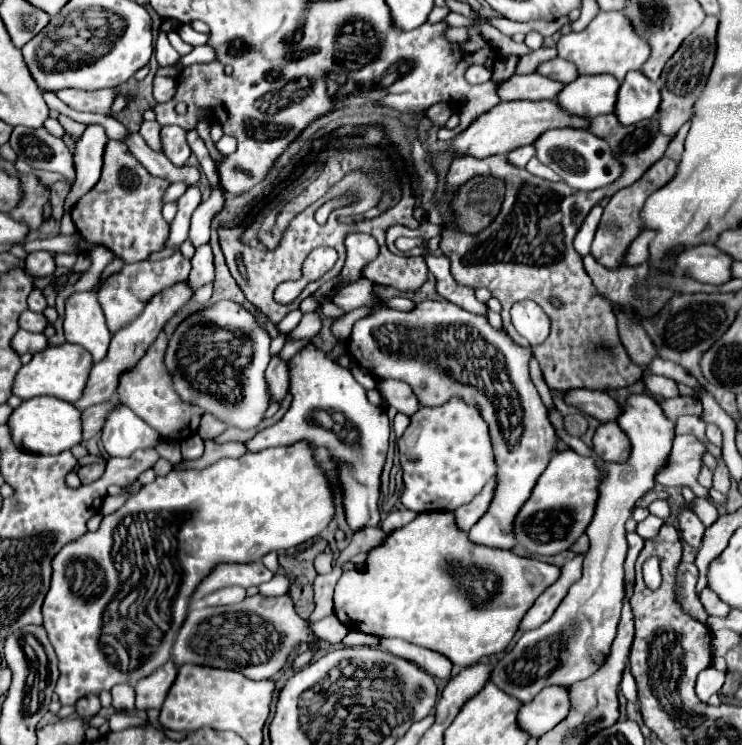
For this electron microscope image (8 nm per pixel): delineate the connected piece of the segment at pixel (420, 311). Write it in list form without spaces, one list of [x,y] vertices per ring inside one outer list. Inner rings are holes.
[[[447,300],[419,302],[409,312],[375,308],[371,316],[357,320],[353,324],[347,350],[355,358],[355,362],[359,362],[359,366],[365,368],[377,380],[393,378],[407,382],[423,406],[441,406],[449,402],[449,398],[453,396],[461,396],[461,400],[469,402],[471,406],[477,406],[493,438],[493,454],[497,462],[497,486],[489,510],[469,530],[469,538],[477,544],[493,548],[507,548],[507,550],[513,548],[517,544],[517,540],[513,538],[513,518],[517,510],[521,510],[521,506],[529,500],[529,494],[537,484],[537,478],[543,474],[551,456],[557,450],[557,436],[547,418],[547,408],[541,402],[541,396],[537,394],[529,378],[527,362],[531,358],[531,350],[517,346],[507,334],[491,328],[485,316],[465,312],[463,308]]]

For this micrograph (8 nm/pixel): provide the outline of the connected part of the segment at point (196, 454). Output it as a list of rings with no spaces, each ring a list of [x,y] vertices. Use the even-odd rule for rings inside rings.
[[[199,434],[189,436],[183,444],[181,444],[181,452],[185,460],[197,460],[203,456],[203,440]]]

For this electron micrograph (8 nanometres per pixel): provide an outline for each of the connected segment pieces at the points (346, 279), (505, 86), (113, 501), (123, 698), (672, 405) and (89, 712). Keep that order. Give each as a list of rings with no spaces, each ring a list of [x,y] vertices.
[[[347,234],[345,236],[345,248],[347,248],[347,260],[345,266],[341,270],[341,274],[337,278],[333,278],[333,282],[327,282],[319,292],[317,298],[329,298],[333,296],[339,288],[357,282],[361,278],[361,268],[365,264],[369,264],[377,254],[379,254],[379,246],[375,242],[375,238],[371,238],[369,234]]]
[[[541,74],[511,76],[499,86],[501,100],[555,100],[565,88],[563,82],[545,78]]]
[[[131,484],[125,486],[125,494],[121,494],[121,496],[107,496],[105,502],[103,502],[101,514],[103,514],[103,516],[109,516],[109,514],[117,512],[117,510],[127,502],[127,498],[129,498],[129,490],[131,490]]]
[[[117,684],[111,690],[113,708],[119,712],[131,712],[135,708],[135,688],[129,684]]]
[[[677,396],[677,398],[665,400],[665,402],[661,402],[661,408],[667,416],[671,416],[671,420],[677,420],[677,416],[683,416],[683,414],[701,416],[701,412],[703,412],[701,400],[695,396]]]
[[[89,694],[85,698],[81,698],[77,702],[77,714],[85,720],[85,724],[89,722],[91,716],[95,716],[101,710],[101,702],[99,702],[99,694]]]

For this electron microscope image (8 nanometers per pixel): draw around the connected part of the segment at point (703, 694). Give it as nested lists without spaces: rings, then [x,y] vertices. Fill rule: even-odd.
[[[711,666],[705,668],[697,676],[697,688],[695,688],[695,692],[697,692],[699,700],[701,702],[707,702],[711,698],[711,694],[715,694],[715,692],[721,690],[723,682],[725,682],[725,672],[719,672],[719,670],[711,668]]]

